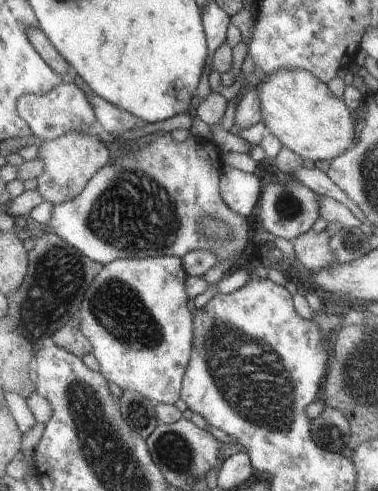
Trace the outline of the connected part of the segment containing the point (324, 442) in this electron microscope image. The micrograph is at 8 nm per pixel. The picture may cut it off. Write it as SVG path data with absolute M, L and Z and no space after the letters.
M327 407L312 421L312 437L324 450L342 452L351 441L350 421L341 410Z

